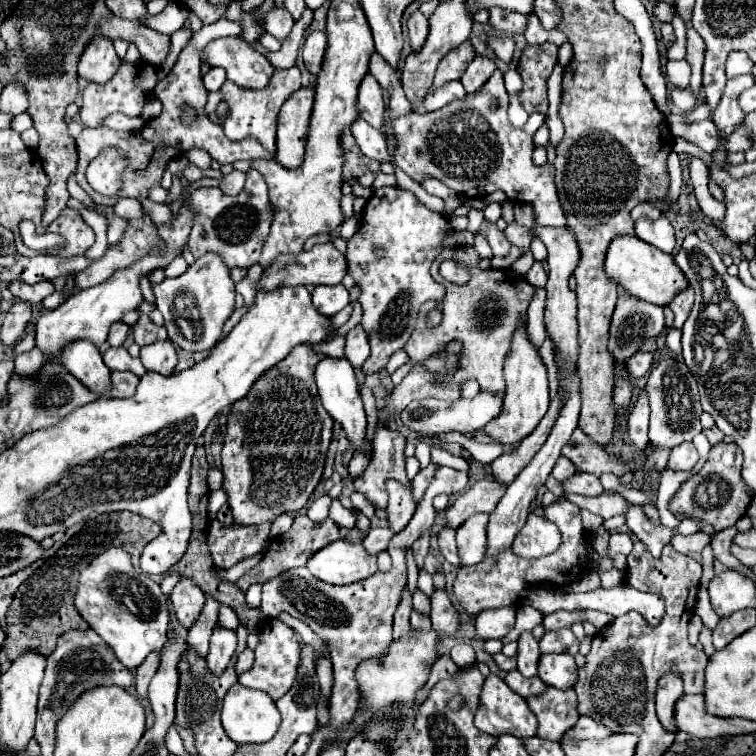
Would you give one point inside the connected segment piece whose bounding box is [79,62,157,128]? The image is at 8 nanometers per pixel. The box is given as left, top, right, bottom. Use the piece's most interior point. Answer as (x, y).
(127, 90)

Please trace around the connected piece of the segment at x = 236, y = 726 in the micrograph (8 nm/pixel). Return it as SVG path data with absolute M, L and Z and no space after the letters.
M235 684L229 688L225 700L223 700L223 710L221 710L221 722L223 730L227 736L237 742L237 744L261 744L271 740L277 734L277 728L281 724L279 710L275 708L275 702L267 692L261 690L251 690L241 684Z

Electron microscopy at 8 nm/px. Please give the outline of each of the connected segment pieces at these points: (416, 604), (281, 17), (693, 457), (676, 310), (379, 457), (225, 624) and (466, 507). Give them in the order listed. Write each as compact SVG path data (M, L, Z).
M417 590L417 592L413 594L413 610L417 610L417 612L421 612L421 614L429 616L429 610L431 610L431 606L429 606L429 600L427 600L427 596L423 596L423 594L421 594L421 590Z
M273 6L265 18L265 30L275 36L277 40L285 40L289 36L293 28L293 18L291 14L285 10L285 8L279 8L279 6Z
M683 442L671 450L667 466L671 470L691 470L697 460L699 460L699 454L697 454L697 448L693 446L693 442Z
M687 288L687 290L681 292L679 296L675 296L675 300L669 304L669 308L671 308L673 314L675 314L675 322L673 322L671 328L681 328L683 322L687 320L687 316L689 316L691 308L693 308L693 290Z
M385 426L375 428L375 452L361 478L355 480L355 490L365 494L375 508L387 506L387 480L409 482L405 474L405 436Z
M225 606L219 608L219 620L217 622L219 622L221 628L227 628L227 630L237 630L237 626L239 626L237 614L233 610L225 608Z
M479 480L465 494L457 496L445 512L445 526L457 530L471 514L493 512L497 502L503 498L505 486L499 486L495 480Z

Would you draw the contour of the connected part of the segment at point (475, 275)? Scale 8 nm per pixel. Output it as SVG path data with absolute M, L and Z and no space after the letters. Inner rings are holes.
M449 248L443 250L433 266L431 266L431 276L441 282L447 288L447 296L443 302L443 322L441 326L429 330L425 326L425 316L431 310L431 302L425 302L419 310L419 322L409 338L409 342L403 346L403 350L409 354L409 364L411 370L403 378L399 386L385 398L385 408L379 412L379 420L385 424L385 420L401 414L413 400L423 400L423 398L443 398L443 400L457 400L459 398L459 384L467 378L475 378L483 390L491 392L503 392L505 382L503 382L503 364L507 360L507 354L511 350L511 338L513 332L527 322L527 308L529 302L535 294L533 286L525 280L525 276L519 276L511 268L495 270L479 268L479 254L473 248ZM447 258L455 258L459 262L469 264L471 268L471 282L467 286L455 286L439 274L439 264ZM451 340L457 340L463 344L461 352L457 354L457 366L453 374L447 376L437 376L431 370L425 368L425 362L433 358L435 354L443 352Z

